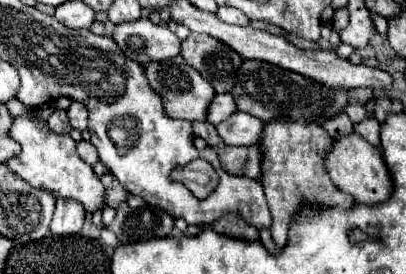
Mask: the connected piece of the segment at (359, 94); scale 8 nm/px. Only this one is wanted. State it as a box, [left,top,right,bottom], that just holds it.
[349,88,373,104]

